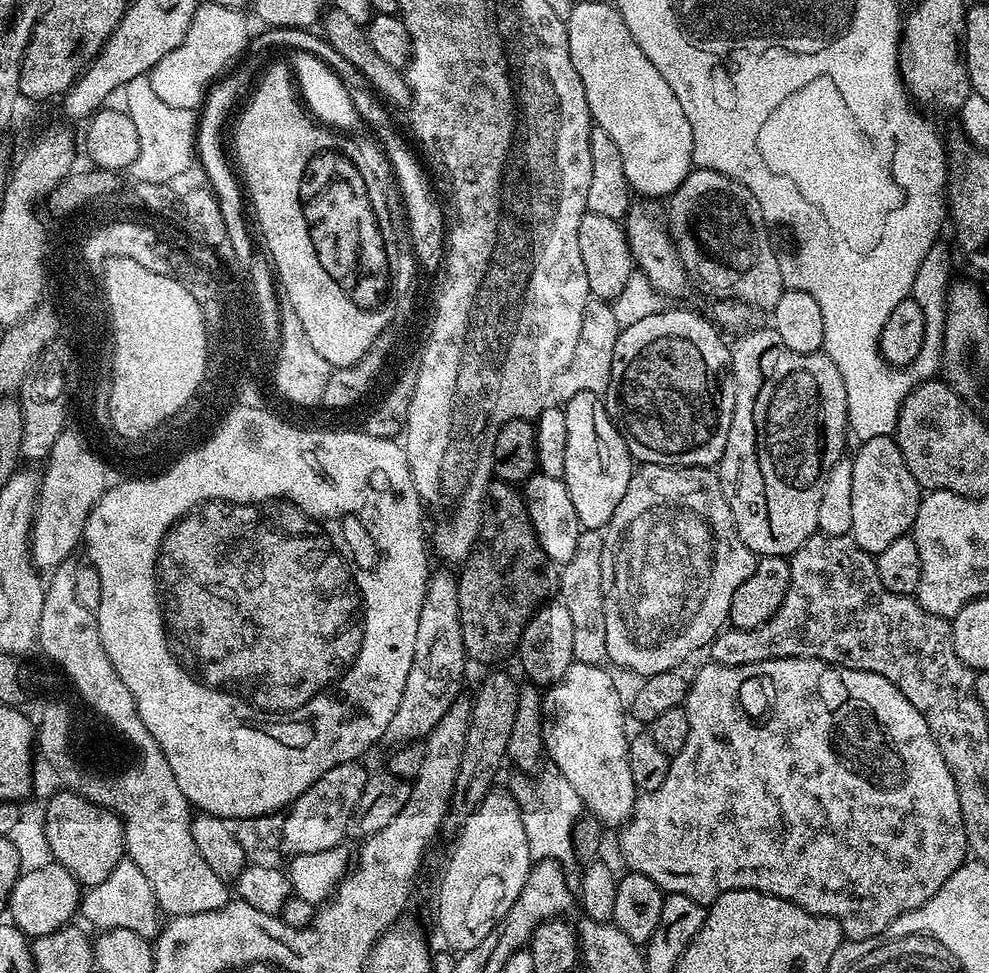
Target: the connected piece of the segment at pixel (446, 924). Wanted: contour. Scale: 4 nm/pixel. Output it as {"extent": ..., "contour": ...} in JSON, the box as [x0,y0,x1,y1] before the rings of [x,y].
{"extent":[436,790,534,954],"contour":[[[504,790],[489,792],[487,798],[474,810],[474,814],[466,818],[455,840],[452,857],[449,858],[448,865],[444,868],[444,877],[440,880],[440,901],[436,904],[436,920],[440,923],[440,932],[444,935],[445,942],[449,944],[445,945],[453,953],[463,954],[481,944],[486,934],[493,932],[505,914],[512,909],[518,894],[522,894],[522,886],[526,886],[526,878],[530,874],[534,859],[526,840],[519,806]]]}

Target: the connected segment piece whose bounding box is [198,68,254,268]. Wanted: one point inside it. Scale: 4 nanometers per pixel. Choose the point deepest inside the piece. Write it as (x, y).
(219, 101)

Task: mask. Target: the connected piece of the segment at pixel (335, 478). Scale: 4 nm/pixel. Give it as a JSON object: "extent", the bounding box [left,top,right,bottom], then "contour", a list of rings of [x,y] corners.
{"extent":[82,412,430,822],"contour":[[[236,412],[236,413],[235,413],[235,414],[234,414],[234,415],[233,415],[233,416],[232,416],[232,420],[228,420],[228,421],[226,421],[226,422],[225,422],[225,423],[224,423],[224,428],[220,428],[220,436],[216,436],[216,440],[212,440],[212,444],[208,444],[208,448],[200,448],[200,452],[192,452],[192,456],[188,456],[188,460],[180,460],[180,464],[176,464],[176,468],[172,468],[172,472],[168,472],[168,476],[163,476],[163,477],[162,477],[162,479],[160,479],[160,480],[147,480],[147,482],[146,482],[146,483],[144,483],[144,484],[130,484],[130,483],[129,483],[129,482],[128,482],[128,481],[127,481],[127,479],[126,479],[126,478],[124,478],[124,479],[121,479],[121,480],[120,480],[120,481],[119,481],[119,482],[118,482],[118,484],[116,484],[116,485],[115,485],[115,484],[116,484],[116,483],[113,483],[113,484],[112,484],[112,485],[111,485],[111,487],[109,487],[109,488],[108,488],[108,489],[107,489],[107,490],[105,490],[105,492],[103,492],[103,493],[102,493],[102,495],[101,495],[101,496],[100,496],[100,501],[98,501],[98,503],[97,503],[97,504],[95,504],[95,505],[94,505],[94,507],[92,507],[92,509],[91,509],[91,510],[90,510],[90,514],[89,514],[89,515],[88,515],[88,521],[87,521],[87,522],[86,522],[86,526],[85,526],[85,527],[84,527],[84,538],[83,538],[83,541],[82,541],[82,544],[83,544],[83,547],[84,547],[84,548],[85,548],[85,549],[86,549],[86,548],[87,548],[87,547],[88,547],[88,560],[89,560],[89,562],[90,562],[90,563],[92,563],[92,568],[93,568],[93,570],[94,570],[94,571],[96,571],[96,576],[97,576],[97,578],[98,578],[98,579],[100,579],[100,605],[98,605],[98,606],[97,606],[97,605],[95,605],[95,608],[94,608],[94,611],[95,611],[95,613],[96,613],[96,621],[97,621],[97,622],[98,622],[98,630],[99,630],[99,631],[100,631],[100,637],[101,637],[101,638],[102,638],[102,646],[103,646],[103,647],[104,647],[104,649],[105,649],[105,650],[106,650],[106,654],[107,654],[107,655],[108,655],[108,657],[109,657],[109,658],[110,658],[110,662],[111,662],[111,663],[112,663],[112,665],[113,665],[113,666],[114,666],[114,670],[118,670],[118,674],[119,674],[119,675],[120,675],[120,677],[121,677],[121,678],[122,678],[122,682],[126,682],[126,690],[130,690],[130,694],[131,694],[131,695],[132,695],[132,697],[133,697],[133,698],[134,698],[134,702],[135,702],[135,703],[136,703],[136,709],[137,709],[137,710],[138,710],[138,714],[139,714],[139,715],[140,715],[140,717],[141,717],[141,718],[142,718],[142,722],[143,722],[143,723],[144,723],[144,725],[145,725],[145,726],[146,726],[146,730],[150,730],[150,734],[151,734],[151,735],[152,735],[152,737],[153,737],[153,738],[154,738],[154,742],[158,742],[158,746],[159,746],[159,747],[160,747],[160,749],[161,749],[161,750],[162,750],[162,754],[163,754],[163,755],[164,755],[164,757],[165,757],[165,758],[166,758],[166,762],[170,762],[170,770],[174,770],[174,778],[175,778],[175,780],[177,780],[177,782],[178,782],[178,790],[182,790],[182,794],[183,794],[183,795],[184,795],[184,796],[185,796],[185,797],[186,797],[186,798],[187,798],[187,799],[188,799],[188,802],[189,802],[189,805],[192,805],[192,806],[195,806],[195,807],[196,807],[196,808],[197,808],[197,809],[199,809],[199,811],[200,811],[200,812],[201,812],[201,813],[204,813],[204,814],[207,814],[207,815],[209,815],[209,816],[220,816],[220,817],[221,817],[221,818],[223,818],[223,819],[224,819],[224,820],[227,820],[227,821],[229,821],[229,822],[235,822],[235,821],[238,821],[238,820],[241,820],[241,819],[242,819],[242,818],[254,818],[254,817],[255,817],[255,816],[257,816],[257,815],[258,815],[258,814],[270,814],[270,813],[271,813],[271,812],[280,812],[280,811],[281,811],[281,810],[284,810],[284,809],[287,809],[287,808],[288,808],[288,807],[289,807],[289,806],[291,806],[291,805],[292,805],[292,804],[293,804],[293,803],[294,803],[294,801],[296,801],[296,799],[297,799],[297,798],[299,798],[299,796],[301,796],[301,794],[302,794],[302,793],[304,793],[304,791],[305,791],[305,790],[307,790],[307,788],[309,788],[309,787],[310,787],[310,786],[314,786],[314,782],[318,782],[318,778],[322,778],[322,774],[326,774],[326,770],[334,770],[334,766],[338,766],[338,765],[339,765],[339,764],[341,764],[341,763],[342,763],[342,762],[350,762],[350,761],[351,761],[351,760],[355,760],[355,761],[359,761],[359,760],[360,760],[360,759],[361,759],[361,757],[360,757],[360,755],[362,755],[362,754],[363,754],[363,752],[364,752],[364,751],[366,751],[366,750],[367,750],[367,748],[368,748],[368,747],[370,747],[370,746],[371,746],[371,744],[377,744],[377,745],[379,745],[379,744],[380,744],[380,743],[381,743],[381,740],[382,740],[382,737],[383,737],[383,734],[384,734],[384,731],[385,731],[385,730],[386,730],[386,726],[390,726],[390,718],[394,718],[394,710],[398,710],[398,702],[402,702],[402,690],[403,690],[403,689],[404,689],[404,687],[405,687],[405,686],[406,686],[406,674],[410,674],[410,662],[414,662],[414,638],[418,638],[418,614],[422,614],[422,602],[423,602],[423,601],[424,601],[424,595],[425,595],[425,594],[426,594],[426,590],[427,590],[427,589],[428,589],[428,581],[429,581],[429,579],[430,579],[430,571],[429,571],[429,572],[428,572],[428,556],[429,556],[429,560],[430,560],[430,548],[429,548],[429,545],[428,545],[428,544],[427,544],[427,543],[426,543],[426,512],[425,512],[425,509],[424,509],[424,508],[423,508],[423,507],[422,507],[422,505],[421,505],[421,502],[420,502],[420,495],[419,495],[419,494],[418,494],[418,490],[417,490],[417,489],[416,489],[416,487],[415,487],[415,486],[414,486],[414,478],[413,478],[413,477],[412,477],[412,475],[411,475],[411,474],[410,474],[410,466],[409,466],[409,465],[408,465],[408,459],[407,459],[407,458],[406,458],[406,454],[405,454],[405,453],[404,453],[404,449],[403,449],[403,447],[401,447],[401,445],[400,445],[400,444],[399,444],[399,443],[397,443],[397,441],[396,441],[396,440],[395,440],[395,439],[390,439],[390,440],[383,440],[383,439],[382,439],[382,438],[374,438],[374,437],[373,437],[373,436],[368,436],[368,435],[367,435],[367,434],[365,434],[365,433],[364,433],[364,432],[363,432],[363,430],[356,430],[356,432],[355,432],[355,430],[348,430],[348,432],[347,432],[347,433],[346,433],[346,434],[345,434],[345,435],[344,435],[344,436],[316,436],[316,435],[314,435],[314,434],[307,434],[307,433],[297,433],[297,432],[292,432],[292,430],[291,430],[291,429],[288,429],[288,428],[284,428],[284,424],[276,424],[276,422],[275,422],[275,421],[274,421],[274,420],[268,420],[268,416],[264,416],[264,415],[263,415],[263,414],[262,414],[262,413],[260,413],[260,412]]]}

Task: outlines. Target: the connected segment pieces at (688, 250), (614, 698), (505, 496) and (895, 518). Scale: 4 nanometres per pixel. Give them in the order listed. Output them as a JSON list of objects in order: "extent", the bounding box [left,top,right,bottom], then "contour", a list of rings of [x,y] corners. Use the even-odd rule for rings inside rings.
[{"extent":[666,167,786,310],"contour":[[[693,167],[667,201],[666,215],[672,245],[695,287],[697,284],[706,295],[716,300],[740,300],[754,310],[776,309],[778,298],[782,298],[786,290],[782,260],[776,257],[776,248],[768,237],[770,225],[764,219],[762,206],[758,206],[754,194],[750,194],[746,186],[721,172]]]},{"extent":[540,663,638,826],"contour":[[[573,663],[557,684],[551,685],[543,693],[540,705],[540,725],[544,735],[544,751],[554,767],[566,776],[574,786],[583,807],[604,826],[627,824],[632,816],[638,795],[634,778],[630,778],[628,761],[629,733],[624,733],[626,704],[620,701],[620,692],[607,672],[607,667],[598,664]]]},{"extent":[458,482,549,664],"contour":[[[492,482],[486,493],[487,508],[480,526],[480,538],[476,547],[464,561],[458,575],[458,606],[460,607],[460,625],[464,650],[469,657],[492,664],[495,660],[504,660],[520,647],[520,639],[528,625],[529,618],[549,599],[548,596],[548,555],[542,550],[538,538],[532,529],[524,497],[513,485]]]},{"extent":[851,436,922,554],"contour":[[[892,436],[870,438],[859,445],[856,456],[851,459],[854,487],[852,489],[851,508],[854,517],[851,538],[862,550],[873,554],[886,550],[890,542],[899,536],[911,533],[912,523],[920,509],[922,489],[920,483],[910,474],[902,450],[898,450]]]}]

